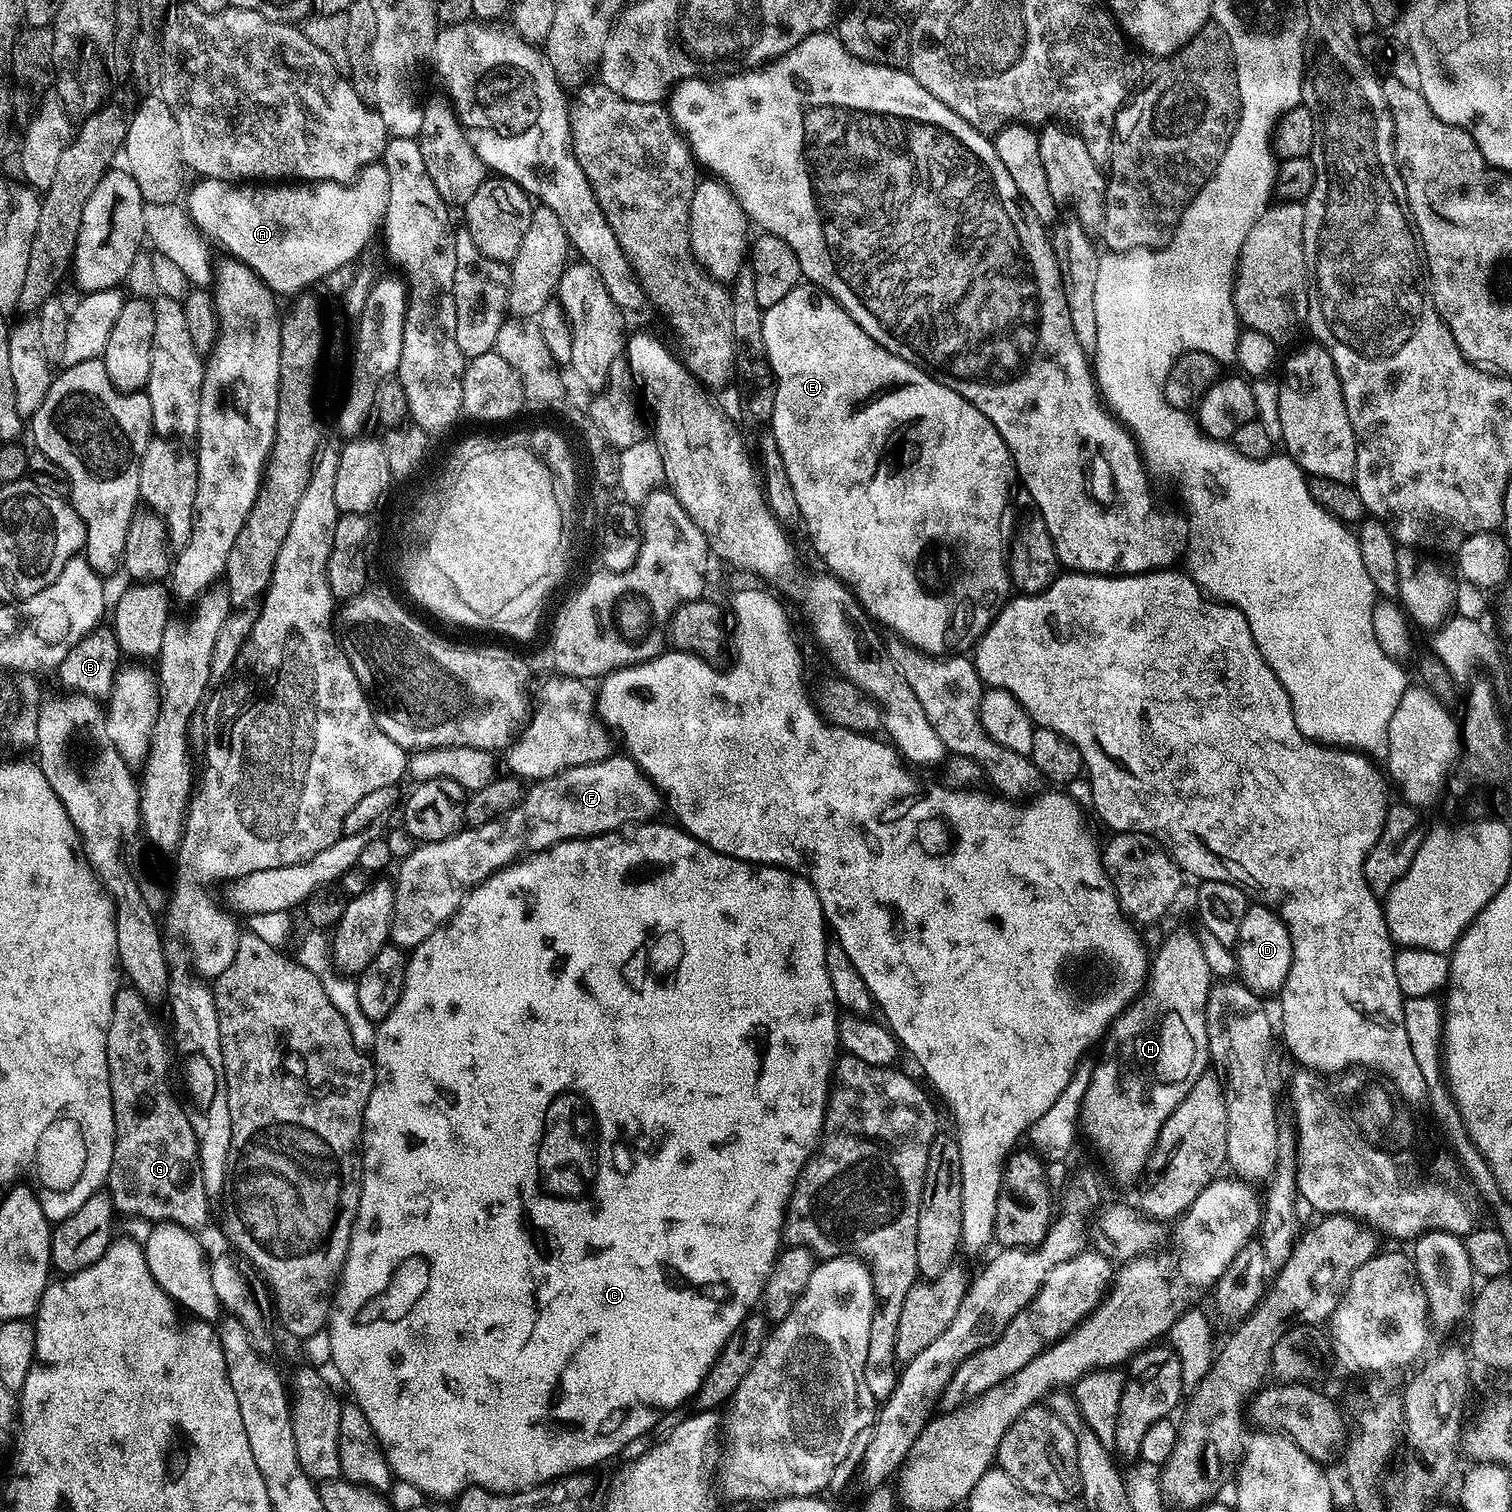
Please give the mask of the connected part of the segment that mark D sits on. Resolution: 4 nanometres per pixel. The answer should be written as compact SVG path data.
M1259 902L1248 907L1246 918L1242 918L1242 926L1238 930L1234 953L1239 975L1244 975L1242 983L1245 988L1257 994L1279 993L1292 965L1292 939L1288 933L1288 927L1273 909Z

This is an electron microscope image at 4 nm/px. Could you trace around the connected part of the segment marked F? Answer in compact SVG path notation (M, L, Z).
M616 755L535 781L519 804L500 819L486 822L486 826L465 827L445 840L413 847L412 853L399 861L400 874L394 878L396 898L391 943L405 950L418 947L455 916L472 889L508 867L521 854L541 852L563 840L601 836L633 822L651 821L655 817L652 815L662 808L660 793L627 755Z

